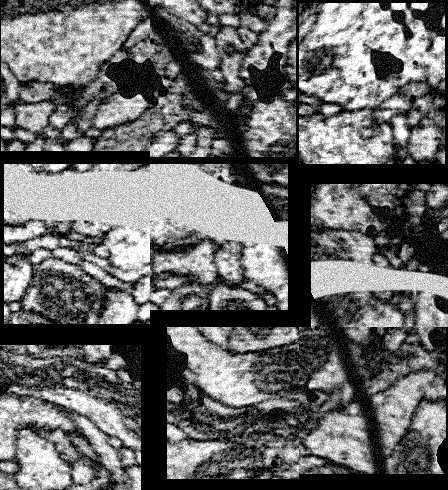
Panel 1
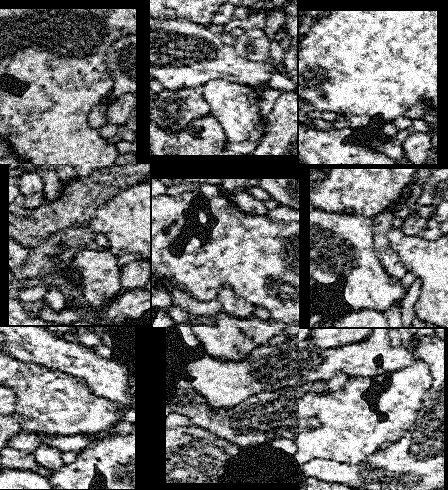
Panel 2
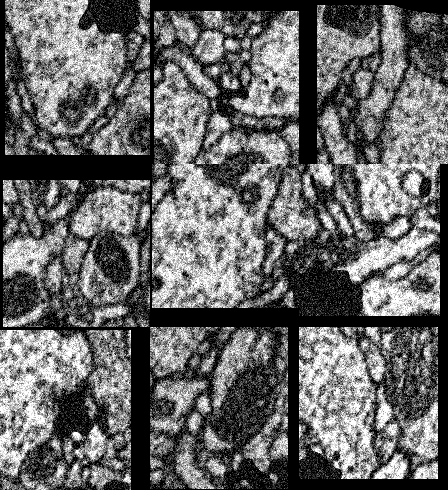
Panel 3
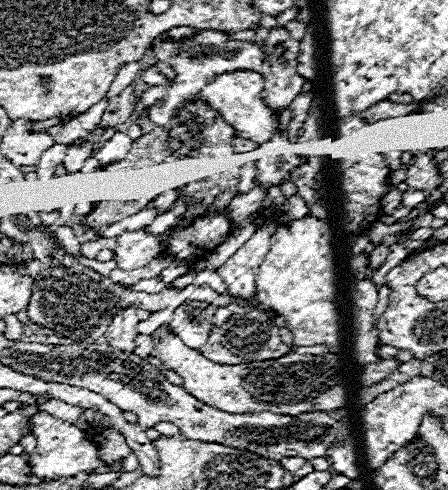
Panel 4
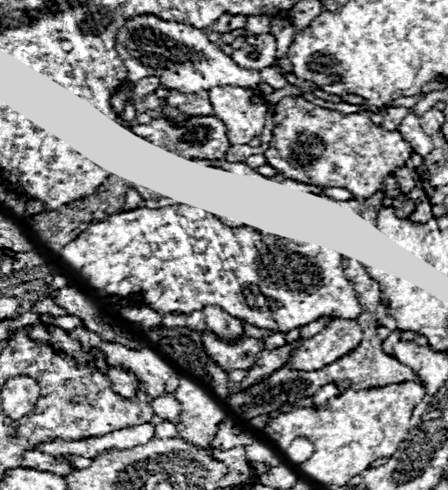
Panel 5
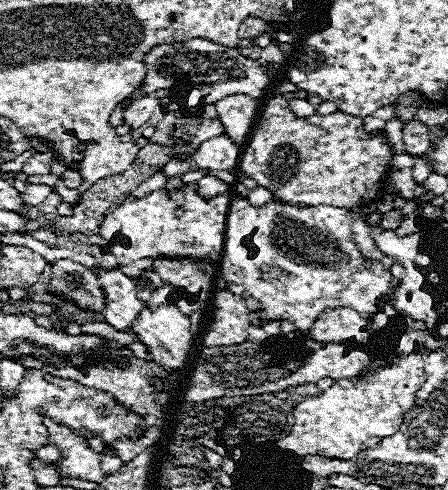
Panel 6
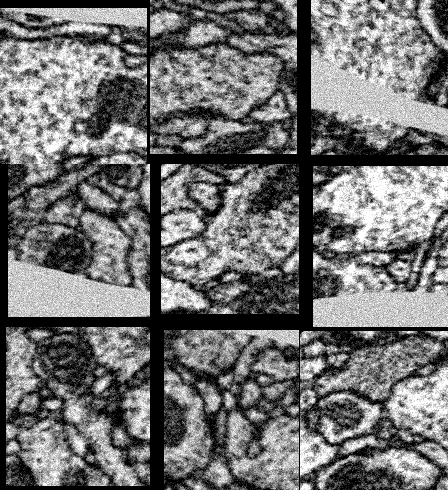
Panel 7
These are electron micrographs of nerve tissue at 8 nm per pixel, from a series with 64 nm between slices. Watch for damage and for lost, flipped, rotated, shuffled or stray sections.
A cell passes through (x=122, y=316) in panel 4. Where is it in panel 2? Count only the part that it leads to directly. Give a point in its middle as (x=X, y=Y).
(x=101, y=275)

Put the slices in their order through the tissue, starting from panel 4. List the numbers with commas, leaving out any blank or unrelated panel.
4, 1, 6, 2, 5, 3, 7

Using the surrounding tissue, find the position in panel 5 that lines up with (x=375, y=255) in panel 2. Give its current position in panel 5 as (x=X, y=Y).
(x=350, y=272)

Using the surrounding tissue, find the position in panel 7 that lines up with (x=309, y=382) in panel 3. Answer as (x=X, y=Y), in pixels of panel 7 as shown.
(x=261, y=199)

